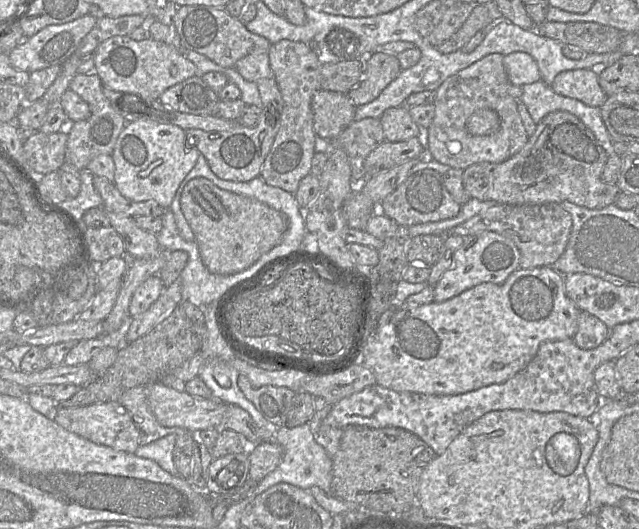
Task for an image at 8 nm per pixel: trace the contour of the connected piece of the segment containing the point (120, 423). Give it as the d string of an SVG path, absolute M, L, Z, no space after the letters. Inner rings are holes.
M118 401L95 403L81 407L58 407L52 414L55 420L64 429L73 432L93 443L105 445L118 451L134 453L139 445L139 431L131 416Z

